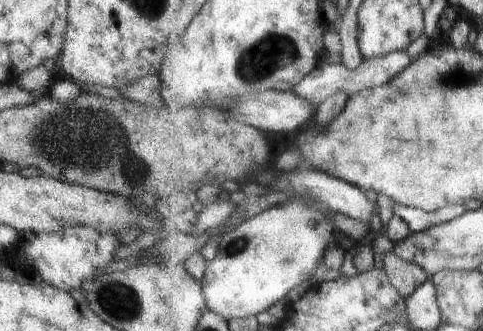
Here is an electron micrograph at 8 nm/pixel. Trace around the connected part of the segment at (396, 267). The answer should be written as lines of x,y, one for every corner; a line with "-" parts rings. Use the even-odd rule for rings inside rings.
382,255
383,269
390,275
390,283
397,286
398,293
408,299
427,279
426,271
416,263
411,263
392,255

